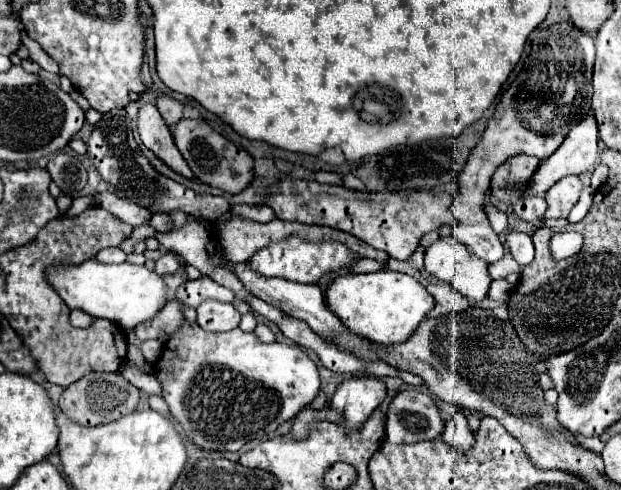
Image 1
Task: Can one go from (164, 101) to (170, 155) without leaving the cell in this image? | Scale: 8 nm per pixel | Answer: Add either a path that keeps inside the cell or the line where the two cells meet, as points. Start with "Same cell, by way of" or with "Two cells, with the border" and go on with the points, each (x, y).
Two cells, with the border (156, 106), (157, 110), (159, 110), (159, 112), (161, 113), (161, 118), (163, 118), (165, 124), (170, 129), (172, 129)

